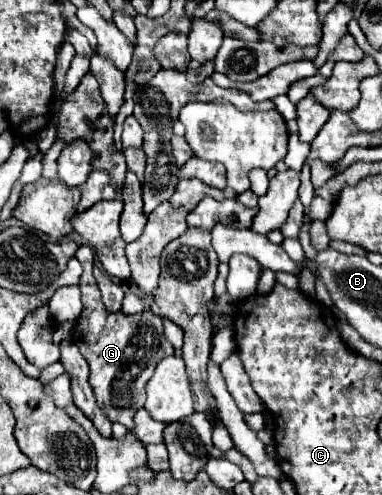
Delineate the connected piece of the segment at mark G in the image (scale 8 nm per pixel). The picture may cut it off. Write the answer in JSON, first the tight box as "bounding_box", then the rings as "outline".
{"bounding_box":[74,246,174,428],"outline":[[[80,246],[76,252],[76,258],[80,260],[84,272],[80,276],[80,292],[82,292],[82,304],[84,310],[76,322],[74,330],[74,344],[80,348],[82,356],[86,358],[90,366],[90,386],[94,390],[96,402],[102,408],[102,412],[112,420],[120,422],[126,428],[134,426],[134,414],[140,410],[146,402],[146,382],[150,380],[156,360],[174,354],[172,344],[164,338],[162,332],[162,320],[154,316],[152,312],[142,312],[140,316],[124,316],[122,312],[110,314],[106,312],[100,290],[96,286],[96,280],[92,276],[92,264],[94,264],[94,252],[88,246]]]}

